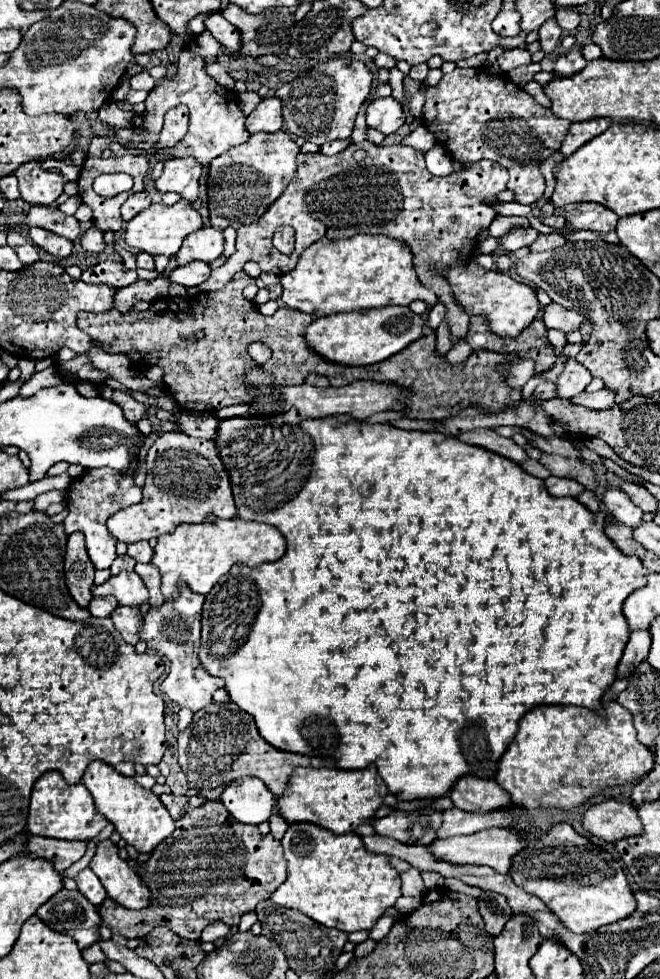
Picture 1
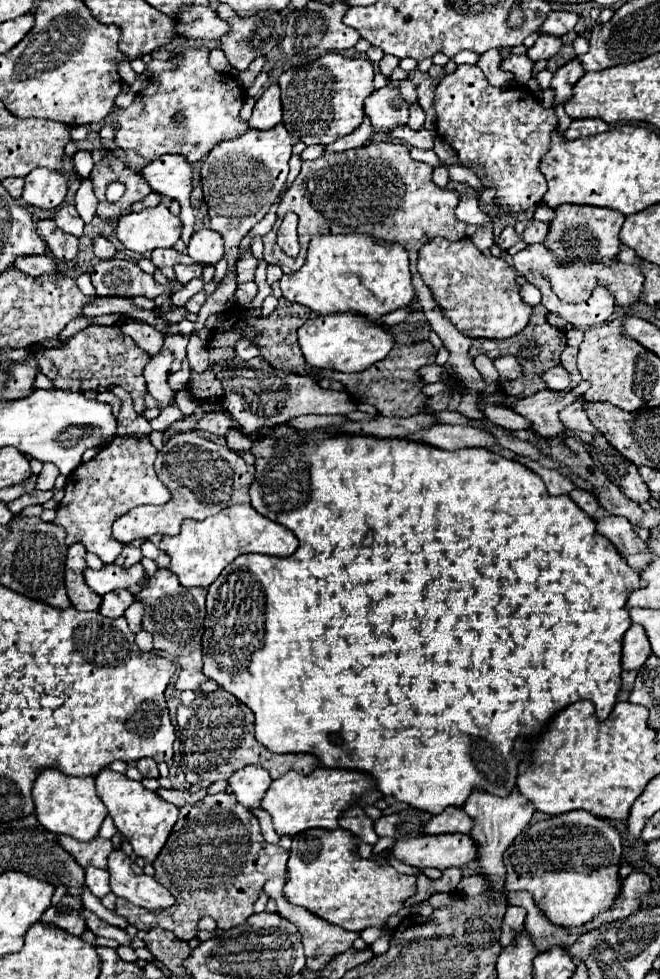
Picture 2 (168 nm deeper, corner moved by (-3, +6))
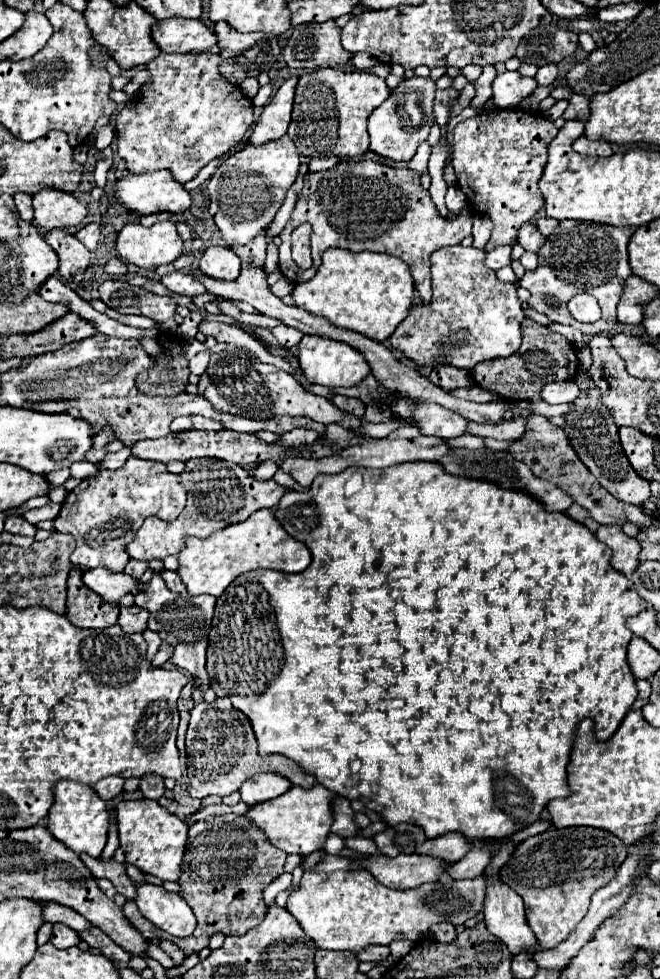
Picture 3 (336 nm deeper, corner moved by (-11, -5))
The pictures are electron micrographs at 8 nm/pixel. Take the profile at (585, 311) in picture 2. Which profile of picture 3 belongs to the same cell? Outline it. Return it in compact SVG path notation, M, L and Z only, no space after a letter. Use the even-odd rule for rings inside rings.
M560 221L558 229L554 231L552 237L546 239L544 247L538 251L538 267L534 271L526 271L524 277L520 279L520 287L528 289L532 293L532 297L528 299L528 305L532 309L536 309L538 313L548 315L554 323L562 323L562 325L572 325L574 329L582 331L584 335L612 335L618 327L618 319L616 319L616 305L622 297L622 289L626 279L632 275L632 269L628 265L628 241L632 237L636 229L634 227L606 227L600 223L578 223L578 221ZM576 293L590 293L596 295L600 307L602 307L602 319L596 323L578 323L566 309L566 303L572 295ZM556 299L556 305L550 305L548 301Z

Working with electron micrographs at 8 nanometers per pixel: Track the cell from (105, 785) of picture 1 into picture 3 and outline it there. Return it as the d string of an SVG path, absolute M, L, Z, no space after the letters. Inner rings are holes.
M152 799L120 801L116 805L116 815L118 815L120 847L126 853L126 861L162 881L178 881L182 869L182 855L186 849L188 823L168 813Z

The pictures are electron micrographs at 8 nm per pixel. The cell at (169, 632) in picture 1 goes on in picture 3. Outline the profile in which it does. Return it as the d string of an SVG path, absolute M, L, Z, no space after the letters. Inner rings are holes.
M156 573L146 585L146 589L136 593L134 603L150 611L148 629L156 631L164 643L172 645L174 651L168 661L174 663L178 669L190 673L194 681L200 681L200 691L206 693L210 689L210 679L206 673L206 647L208 647L208 633L210 633L210 621L212 621L216 597L212 595L192 597L192 595L174 593L166 587L164 579Z

